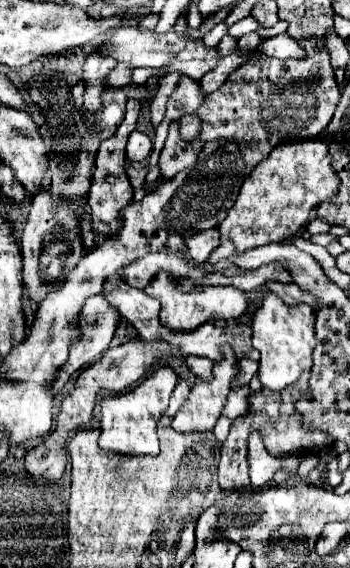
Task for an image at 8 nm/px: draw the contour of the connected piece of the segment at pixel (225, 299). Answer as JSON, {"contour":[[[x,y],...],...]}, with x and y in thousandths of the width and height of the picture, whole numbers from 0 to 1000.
{"contour":[[[454,479],[431,493],[431,500],[414,507],[414,514],[460,532],[454,567],[494,585],[546,585],[603,563],[660,563],[660,560],[683,563],[706,549],[706,539],[711,539],[706,514],[671,504],[580,504],[563,514],[529,518],[500,504],[494,489],[477,479]]]}

